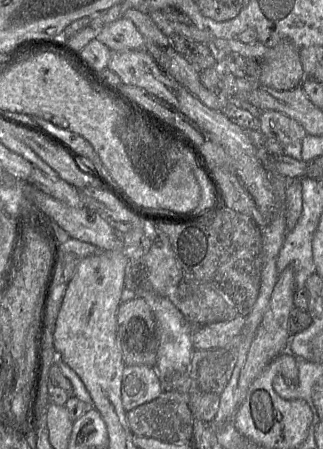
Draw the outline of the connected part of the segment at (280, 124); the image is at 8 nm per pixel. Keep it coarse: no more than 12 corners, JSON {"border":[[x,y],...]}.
{"border":[[274,110],[258,116],[260,132],[286,146],[301,142],[306,130]]}

